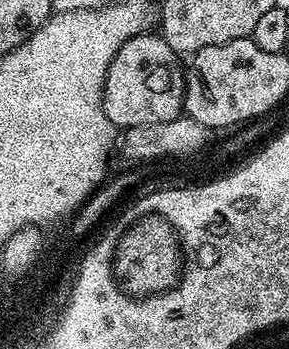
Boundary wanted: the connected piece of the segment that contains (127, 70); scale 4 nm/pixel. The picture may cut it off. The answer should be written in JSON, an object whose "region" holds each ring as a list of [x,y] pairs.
{"region":[[[154,31],[142,32],[140,36],[129,38],[117,50],[113,62],[107,71],[103,83],[103,109],[116,129],[132,128],[133,126],[149,126],[149,122],[169,122],[184,111],[183,90],[185,87],[185,68],[181,63],[180,53],[174,52],[162,35]]]}

